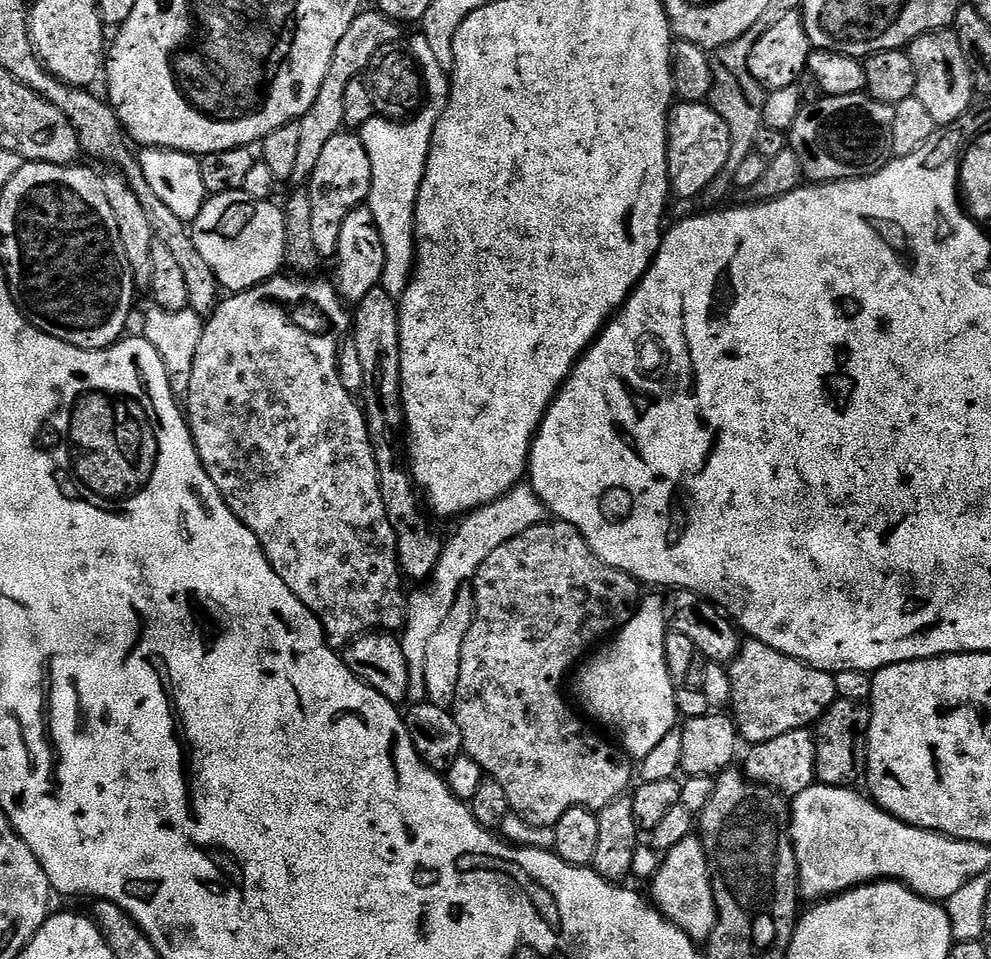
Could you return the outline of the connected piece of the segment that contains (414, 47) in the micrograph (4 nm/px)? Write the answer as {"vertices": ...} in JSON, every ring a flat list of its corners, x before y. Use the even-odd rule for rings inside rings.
{"vertices":[[417,34,410,43,410,51,424,81,426,99,411,118,390,120,386,116,373,114,358,130,360,140,370,154,372,185,366,207,374,214,378,234,382,234,384,247,384,269,381,285,394,297,401,297,408,289,412,269,416,263,416,203,422,178,426,174,426,162,432,149,436,123,448,101,449,73,432,53,428,37]]}

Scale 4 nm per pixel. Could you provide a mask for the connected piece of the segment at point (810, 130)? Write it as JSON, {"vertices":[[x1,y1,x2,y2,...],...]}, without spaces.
{"vertices":[[864,92,845,96,821,95,813,104,805,103,800,109,794,126,786,133,787,147,792,149,800,168,809,181,831,184,834,180,857,180,860,176,870,176,889,159,894,134,894,107,886,102,878,102]]}

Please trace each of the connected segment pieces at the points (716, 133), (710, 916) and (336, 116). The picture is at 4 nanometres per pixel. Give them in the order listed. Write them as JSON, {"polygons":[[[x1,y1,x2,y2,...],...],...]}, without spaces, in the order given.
{"polygons":[[[680,102,668,114,668,186,673,197,703,197,730,158,730,126,707,102]],[[691,834,663,853,650,886,655,907,659,908,669,922,678,925,690,939,697,942,706,942,710,938,716,925,716,903,712,893,708,856,704,853,704,844,699,835]],[[379,10,361,11,360,15,354,18,354,22,350,22,350,30,342,34,342,42,338,42,334,58,330,58,330,70,326,70,326,79,322,82,322,90,318,90,318,98,314,98,310,110,298,121,298,158,294,161,293,181,306,182,311,178,326,142,330,142,330,138,334,138,334,134,338,134,345,127,342,118,342,98,346,94,346,86,367,69,368,63,372,61,379,48,385,44,396,44,400,32,401,25,389,16,382,15]]]}

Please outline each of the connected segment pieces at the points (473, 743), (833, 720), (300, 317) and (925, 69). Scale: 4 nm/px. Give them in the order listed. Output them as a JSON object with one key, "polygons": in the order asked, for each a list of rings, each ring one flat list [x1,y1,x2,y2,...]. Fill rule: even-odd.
{"polygons":[[[558,519,534,526,522,534,518,534,518,538,510,538,510,542,502,542,502,546,498,546,498,550,494,550,494,554,490,554,490,558,486,558,486,562,482,562,476,579,471,581,471,585,476,599,476,614,472,621,472,628,468,631,466,642,462,646,462,670,458,674,458,694,454,705,454,715,462,730,464,752,478,762,485,777,496,780,498,785,506,790,506,797,510,798,513,813,526,818,526,822,534,822,534,826,555,828,558,818,562,818,562,814,566,814,566,810,571,808,599,810,610,806,629,791,628,783,631,782,632,776,634,780,633,761,623,748,617,746,611,739,609,739,610,741,603,740,598,733,591,732,572,713,571,706,564,701,564,696,560,693,560,687,564,684,564,675,568,671,571,673,585,659,589,649,619,632,627,624,641,599,641,585,632,576,627,576,617,568,611,568,610,565,602,563,592,553,586,538,582,538,582,534,577,528,573,524]],[[837,698,814,725,816,780,826,786,850,788,865,779,868,770,868,735,871,711,864,704]],[[304,274,284,275,274,275,258,286,246,289,245,292,237,292,221,299,211,316,203,321,201,342,194,353,190,386,186,395,188,428,192,431,192,441,198,450,198,458,210,482,218,486,226,506,230,506,234,515,258,538,278,578,282,578,282,582,290,586,296,597,309,610,315,612,329,637,336,639,337,636,338,639,344,640,343,642,351,642,357,636,369,632,382,631,392,634,403,629,406,607,406,588,400,585,402,573,400,556,396,552,396,535,382,502,378,466,374,462,374,450,368,433,368,419,364,416,363,407,358,403,357,397,351,396,346,386,342,386,342,378,338,374,338,353,342,347,342,337,345,335,343,332,347,328,349,331,350,328,350,312,340,299,336,285,331,279,312,280,316,278,309,278]],[[941,30,939,32,927,32,922,34,917,40,912,41,906,49,910,62,914,64,914,74,916,75,916,97,922,106,926,106,926,111,930,113,930,118,934,118,937,126,947,126,958,118,962,118,973,107,972,96,972,75,970,66,966,66,966,58,962,58,962,46,958,46,958,38,951,30]]]}

